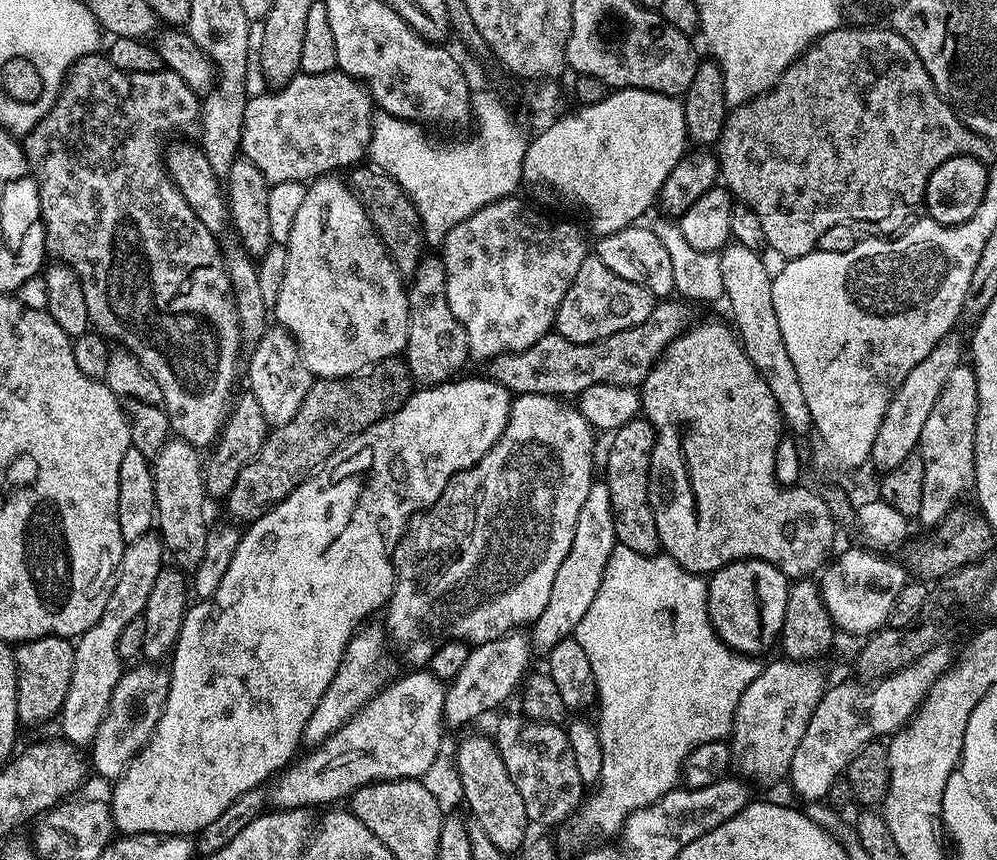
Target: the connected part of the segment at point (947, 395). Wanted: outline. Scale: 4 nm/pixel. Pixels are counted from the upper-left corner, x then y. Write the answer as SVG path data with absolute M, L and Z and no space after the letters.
M962 362L946 378L938 402L930 409L918 451L926 471L922 477L922 510L919 523L935 526L957 507L960 495L976 483L976 423L978 422L978 382L976 369L971 363Z

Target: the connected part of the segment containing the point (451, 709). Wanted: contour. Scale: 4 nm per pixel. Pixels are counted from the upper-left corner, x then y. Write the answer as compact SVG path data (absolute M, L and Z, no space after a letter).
M509 634L500 640L488 640L475 645L466 658L466 666L447 685L444 694L444 723L449 729L460 728L483 712L496 708L512 691L521 687L528 667L530 640L524 634Z

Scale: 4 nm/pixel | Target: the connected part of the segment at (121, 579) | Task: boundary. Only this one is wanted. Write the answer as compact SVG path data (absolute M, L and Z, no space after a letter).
M149 534L125 543L120 565L116 567L106 598L106 606L102 610L102 618L98 618L98 622L81 634L74 644L74 674L70 678L70 690L58 717L58 725L64 731L61 732L63 739L77 746L88 746L98 734L98 726L102 726L106 718L114 686L118 686L120 681L122 661L118 654L118 638L130 622L143 617L146 598L150 598L150 589L165 566L166 549L159 535Z

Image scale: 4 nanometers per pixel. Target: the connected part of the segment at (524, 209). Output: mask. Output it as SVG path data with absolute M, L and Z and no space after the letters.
M516 199L496 200L470 214L470 218L458 222L458 226L450 230L442 245L446 298L450 298L450 310L454 310L454 318L458 318L458 322L462 322L466 330L468 355L473 361L491 362L498 356L522 352L551 333L558 306L566 290L574 282L578 266L582 266L582 262L590 254L590 244L584 241L579 223L568 218L551 220L540 213L543 211L539 207L531 203L523 204Z

